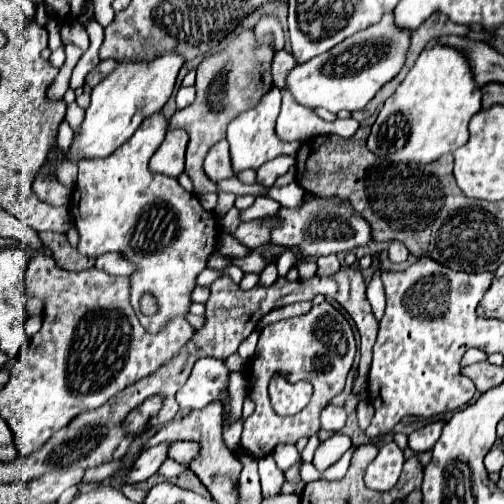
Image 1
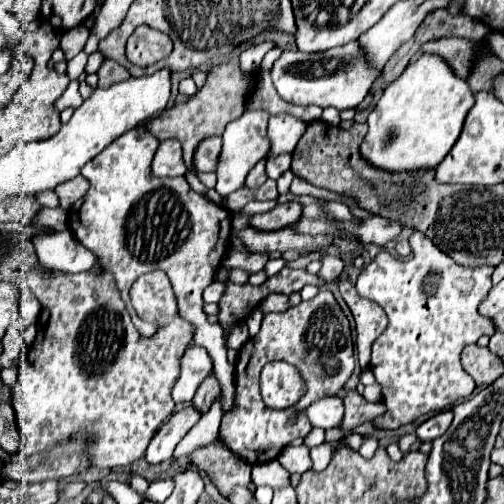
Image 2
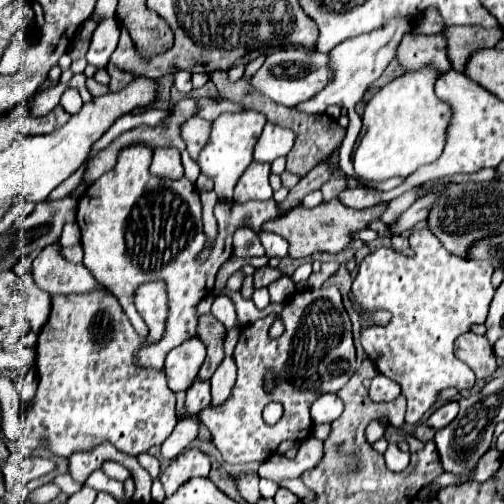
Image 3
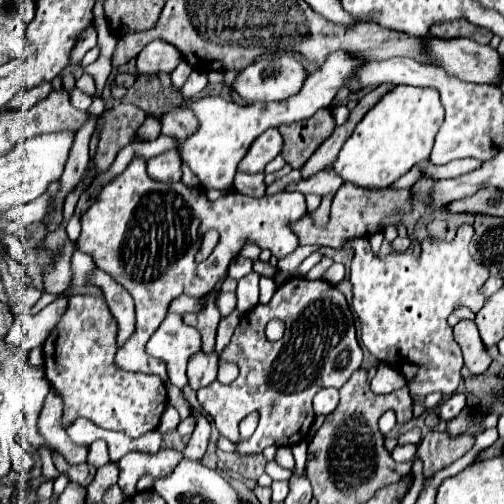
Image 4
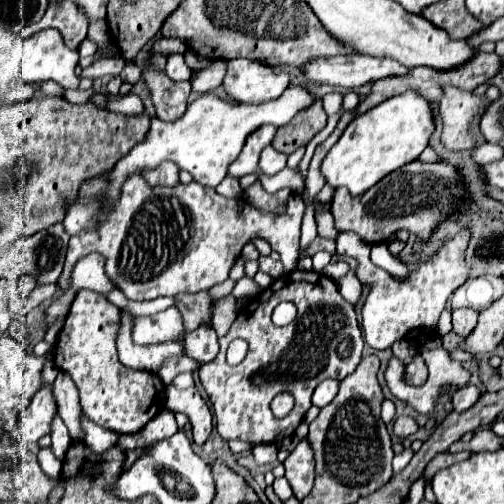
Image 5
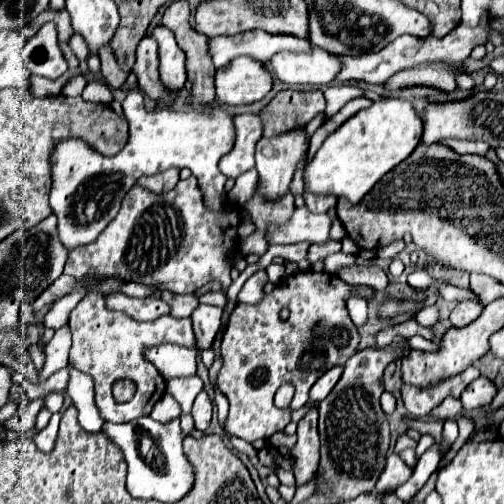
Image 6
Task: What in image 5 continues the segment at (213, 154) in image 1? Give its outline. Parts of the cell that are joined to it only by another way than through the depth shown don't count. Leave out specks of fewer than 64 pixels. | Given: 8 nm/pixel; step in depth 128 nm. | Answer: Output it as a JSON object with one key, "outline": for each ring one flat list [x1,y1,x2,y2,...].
{"outline":[[152,64,144,66,144,80,152,92,152,102,156,108,156,116,164,122,174,122,186,112,186,100,190,94,190,84,176,84,168,80,166,74,152,68]]}

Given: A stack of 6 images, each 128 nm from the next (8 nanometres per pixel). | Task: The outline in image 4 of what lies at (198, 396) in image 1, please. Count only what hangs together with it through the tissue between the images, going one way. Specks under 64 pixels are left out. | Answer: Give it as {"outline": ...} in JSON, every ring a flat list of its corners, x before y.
{"outline":[[168,314,162,326,152,334,146,344,146,352,166,362,168,380,182,388,186,386,186,366,190,358,202,348,200,332,182,322,182,316]]}

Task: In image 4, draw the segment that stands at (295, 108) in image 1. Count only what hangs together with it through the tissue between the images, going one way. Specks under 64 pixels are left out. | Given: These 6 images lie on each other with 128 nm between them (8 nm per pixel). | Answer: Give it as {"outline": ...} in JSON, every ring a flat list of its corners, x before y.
{"outline":[[268,128,254,140,252,148,248,150,248,156,240,162,240,170,264,172,268,160,274,160,282,152,282,146,284,146,284,138,280,136,278,128]]}

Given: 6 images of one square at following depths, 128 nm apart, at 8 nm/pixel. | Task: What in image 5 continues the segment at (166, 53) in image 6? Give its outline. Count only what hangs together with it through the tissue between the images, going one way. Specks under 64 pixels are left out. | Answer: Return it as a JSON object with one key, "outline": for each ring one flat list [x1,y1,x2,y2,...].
{"outline":[[174,54,174,56,168,58,166,76,174,82,182,82,182,80,190,78,190,68,188,68,188,64,184,62,184,58,180,54]]}

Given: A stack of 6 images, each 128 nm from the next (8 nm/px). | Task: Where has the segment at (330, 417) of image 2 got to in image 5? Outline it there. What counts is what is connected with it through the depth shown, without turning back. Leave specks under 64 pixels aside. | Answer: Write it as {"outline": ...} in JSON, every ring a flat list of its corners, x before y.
{"outline":[[324,380,324,384,320,384,312,396,312,404,318,406,318,408,324,408,328,406,334,396,338,392,338,380]]}

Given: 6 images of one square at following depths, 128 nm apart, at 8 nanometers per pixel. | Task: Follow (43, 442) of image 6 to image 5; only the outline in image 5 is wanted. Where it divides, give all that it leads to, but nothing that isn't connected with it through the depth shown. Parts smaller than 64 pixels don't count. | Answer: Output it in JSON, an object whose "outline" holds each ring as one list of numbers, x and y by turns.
{"outline":[[44,448,44,450,40,450,40,454,38,454,38,462,44,473,51,479,57,479,60,476,62,462,54,458,52,448]]}

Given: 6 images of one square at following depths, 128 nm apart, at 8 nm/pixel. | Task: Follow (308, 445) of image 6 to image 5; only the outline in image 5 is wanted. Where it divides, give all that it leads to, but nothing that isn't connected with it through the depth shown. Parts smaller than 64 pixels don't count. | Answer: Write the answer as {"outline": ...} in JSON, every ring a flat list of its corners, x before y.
{"outline":[[302,440,288,456,288,460,284,462,286,468,286,480,292,486,294,498,298,498,298,502,302,502,302,498,306,498,312,490,312,482,314,482,314,472,312,472,312,448,308,448,308,440]]}

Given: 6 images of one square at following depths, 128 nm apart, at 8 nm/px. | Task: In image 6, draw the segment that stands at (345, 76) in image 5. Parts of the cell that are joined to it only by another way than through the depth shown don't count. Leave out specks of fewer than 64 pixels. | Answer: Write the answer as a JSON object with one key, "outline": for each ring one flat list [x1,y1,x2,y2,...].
{"outline":[[314,48,312,52,280,52,268,66,282,82,324,86,336,80,342,70,342,60,330,52]]}

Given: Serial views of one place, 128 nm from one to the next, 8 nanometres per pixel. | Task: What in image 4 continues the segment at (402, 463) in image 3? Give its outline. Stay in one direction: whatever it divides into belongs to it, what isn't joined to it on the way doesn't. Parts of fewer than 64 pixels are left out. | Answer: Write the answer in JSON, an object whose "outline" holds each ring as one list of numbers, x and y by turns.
{"outline":[[414,444,396,446,396,448,394,448,390,454,392,454,394,462,408,462,408,460,412,460,412,456,416,454,416,446,414,446]]}

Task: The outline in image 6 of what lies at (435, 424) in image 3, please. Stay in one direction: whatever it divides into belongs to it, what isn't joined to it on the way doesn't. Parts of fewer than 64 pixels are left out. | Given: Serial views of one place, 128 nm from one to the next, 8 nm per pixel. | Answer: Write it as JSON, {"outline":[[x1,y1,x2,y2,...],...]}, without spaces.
{"outline":[[480,376,476,378,460,396,464,410,476,410,482,406,488,406,492,402,492,396,496,396,498,388,488,378]]}

